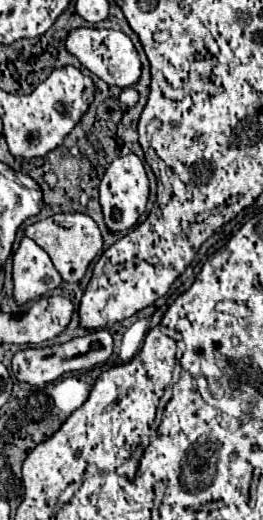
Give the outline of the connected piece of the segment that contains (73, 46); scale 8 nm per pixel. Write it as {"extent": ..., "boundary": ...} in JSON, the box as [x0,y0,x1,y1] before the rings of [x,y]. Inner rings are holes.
{"extent":[64,28,140,88],"boundary":[[[74,28],[68,32],[64,46],[70,54],[74,54],[84,68],[102,78],[108,84],[118,88],[128,88],[140,78],[140,58],[132,44],[132,40],[120,30],[106,28]]]}

